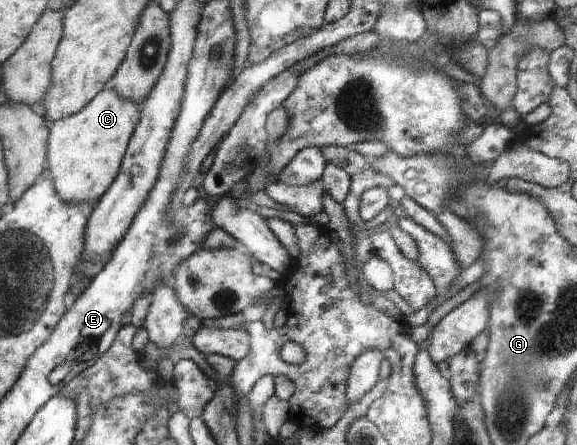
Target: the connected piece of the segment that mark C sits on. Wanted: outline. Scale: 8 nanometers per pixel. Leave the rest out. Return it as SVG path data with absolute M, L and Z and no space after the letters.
M108 87L97 93L96 98L86 108L81 109L81 112L51 123L52 136L49 137L48 156L49 171L51 177L53 177L53 185L56 187L57 194L64 202L96 204L109 190L115 177L119 174L125 151L135 132L137 123L139 123L139 109L140 105L138 103L119 97L117 93L113 93L113 89Z

